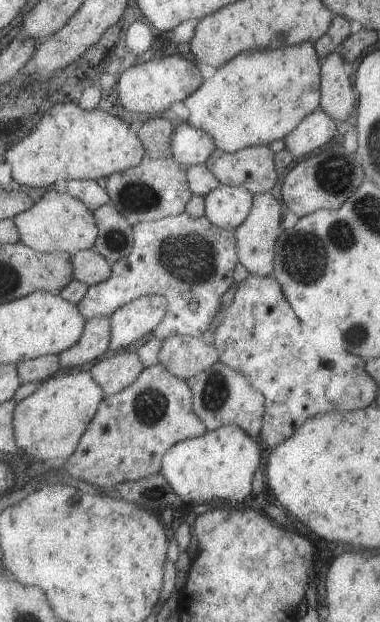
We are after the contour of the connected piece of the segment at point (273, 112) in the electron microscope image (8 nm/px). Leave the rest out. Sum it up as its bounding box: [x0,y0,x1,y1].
[184,42,321,153]

